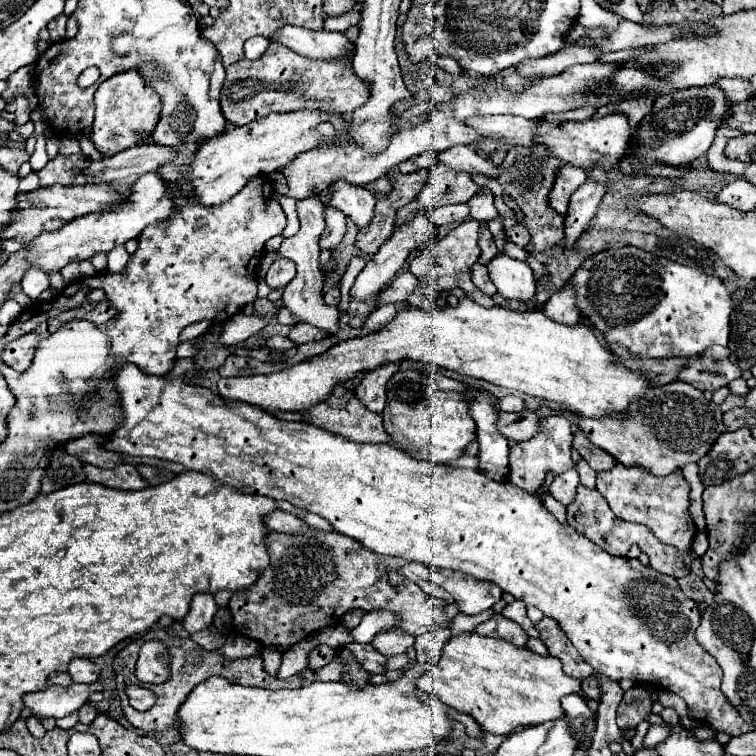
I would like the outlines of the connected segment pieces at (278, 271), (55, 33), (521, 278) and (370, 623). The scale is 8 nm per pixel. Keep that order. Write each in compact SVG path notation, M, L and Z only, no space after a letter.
M277 258L271 264L271 268L269 268L267 276L265 276L265 282L273 290L275 288L281 290L281 288L285 288L293 280L293 276L295 276L295 264L291 260L287 260L287 258Z
M61 14L47 24L47 28L51 32L51 42L59 42L61 38L65 38L65 22L67 22L67 16Z
M497 254L493 260L489 260L487 272L503 298L533 304L535 276L525 262L513 260L505 254Z
M371 610L363 616L361 624L351 630L355 642L371 642L377 634L397 628L399 616L389 610Z

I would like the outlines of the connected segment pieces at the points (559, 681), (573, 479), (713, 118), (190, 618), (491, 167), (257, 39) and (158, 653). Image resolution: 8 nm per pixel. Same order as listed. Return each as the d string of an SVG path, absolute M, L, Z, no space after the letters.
M473 632L451 638L443 648L441 662L429 668L417 680L417 686L435 694L457 712L475 718L485 732L499 736L561 718L561 698L581 692L581 680L569 678L555 656L539 656L507 640L485 638Z
M567 470L563 474L559 474L551 484L549 484L549 494L559 500L563 506L571 504L573 502L573 496L575 496L575 490L579 486L579 474L577 470Z
M719 84L685 88L673 94L657 94L653 110L641 120L637 128L637 140L633 142L631 156L621 162L621 172L629 176L635 164L665 162L673 166L687 166L699 160L711 148L715 130L721 126L731 106L731 98L725 94L723 88L719 88Z
M197 592L191 600L191 608L183 620L183 628L193 634L199 630L205 630L211 626L213 614L217 612L217 604L213 600L213 594L205 594L205 592Z
M453 146L445 152L441 152L439 160L453 170L465 170L469 174L481 174L487 178L495 178L501 172L499 164L487 162L485 158L475 154L469 146Z
M253 36L253 38L249 38L249 40L245 42L245 58L249 58L249 60L261 58L261 56L265 54L269 42L271 42L271 40L267 40L267 38L263 38L263 36Z
M157 640L145 642L141 646L141 654L139 654L139 660L137 660L135 676L141 682L163 684L163 680L167 680L169 672L171 672L169 664L171 664L169 650L163 648L161 642L157 642Z

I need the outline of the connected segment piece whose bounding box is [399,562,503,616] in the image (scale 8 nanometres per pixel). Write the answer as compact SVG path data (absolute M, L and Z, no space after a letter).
M409 562L403 568L399 568L399 572L413 582L419 580L429 580L435 586L447 590L459 612L473 616L479 614L483 610L489 610L491 606L495 606L501 600L501 590L495 584L477 580L473 576L461 574L461 572L453 572L453 570L439 570L439 568L431 568L425 564L417 564L417 562Z

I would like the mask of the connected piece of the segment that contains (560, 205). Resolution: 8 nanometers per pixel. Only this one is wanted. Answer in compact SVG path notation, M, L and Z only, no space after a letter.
M565 164L557 170L557 180L553 182L553 188L549 192L549 204L553 204L555 212L565 214L571 194L587 180L587 172L583 168L575 168Z

